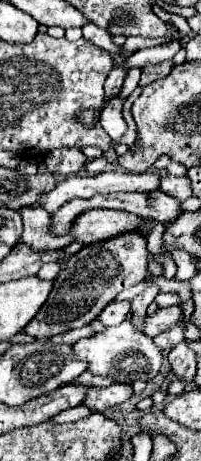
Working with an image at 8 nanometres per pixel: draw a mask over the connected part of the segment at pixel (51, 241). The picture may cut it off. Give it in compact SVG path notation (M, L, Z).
M27 207L21 209L23 217L23 237L21 241L31 245L33 249L61 249L73 243L71 235L55 237L49 233L51 229L51 215L41 207Z

